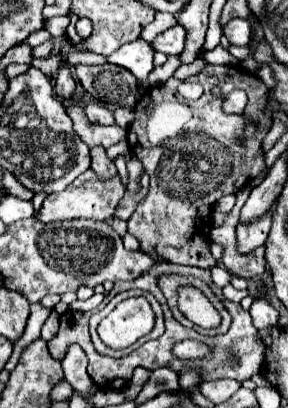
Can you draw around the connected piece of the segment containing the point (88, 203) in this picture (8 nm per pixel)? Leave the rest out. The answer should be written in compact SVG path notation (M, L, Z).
M86 170L80 174L66 190L58 194L48 194L42 202L40 212L36 210L36 218L42 222L54 222L54 220L70 220L70 218L94 218L94 220L110 220L114 216L114 208L118 200L124 194L124 186L120 184L120 178L112 180L98 180L92 170Z

